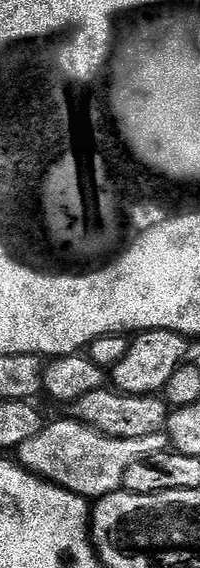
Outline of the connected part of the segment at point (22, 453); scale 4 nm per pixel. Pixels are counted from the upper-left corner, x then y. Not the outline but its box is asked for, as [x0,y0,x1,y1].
[17,419,169,498]

